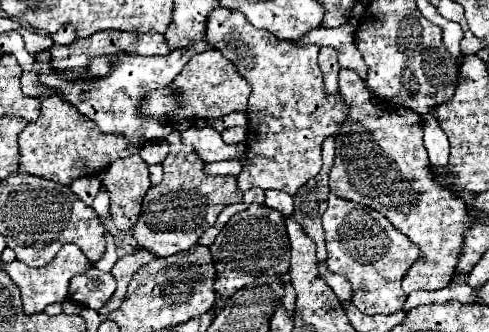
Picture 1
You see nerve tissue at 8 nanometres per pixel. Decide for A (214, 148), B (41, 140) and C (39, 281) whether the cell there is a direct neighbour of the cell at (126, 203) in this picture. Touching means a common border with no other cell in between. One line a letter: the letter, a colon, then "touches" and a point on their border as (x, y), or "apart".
A: apart
B: touches (120, 157)
C: apart

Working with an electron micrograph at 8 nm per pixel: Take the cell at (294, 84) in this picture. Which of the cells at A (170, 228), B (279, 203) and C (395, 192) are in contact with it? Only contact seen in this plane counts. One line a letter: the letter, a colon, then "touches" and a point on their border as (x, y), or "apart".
A: touches (238, 186)
B: touches (280, 190)
C: touches (346, 112)

